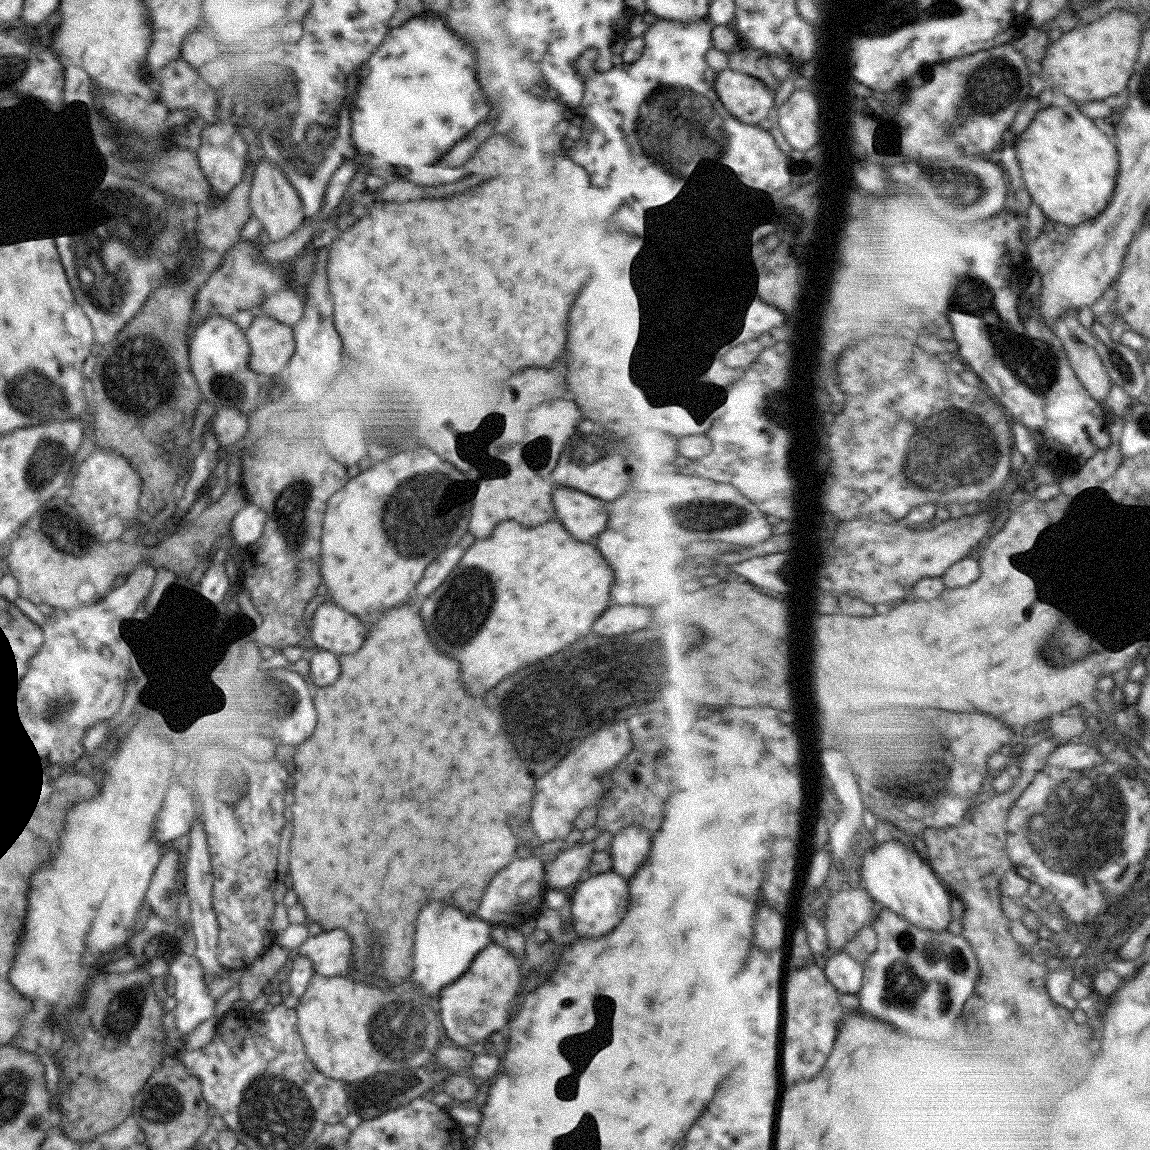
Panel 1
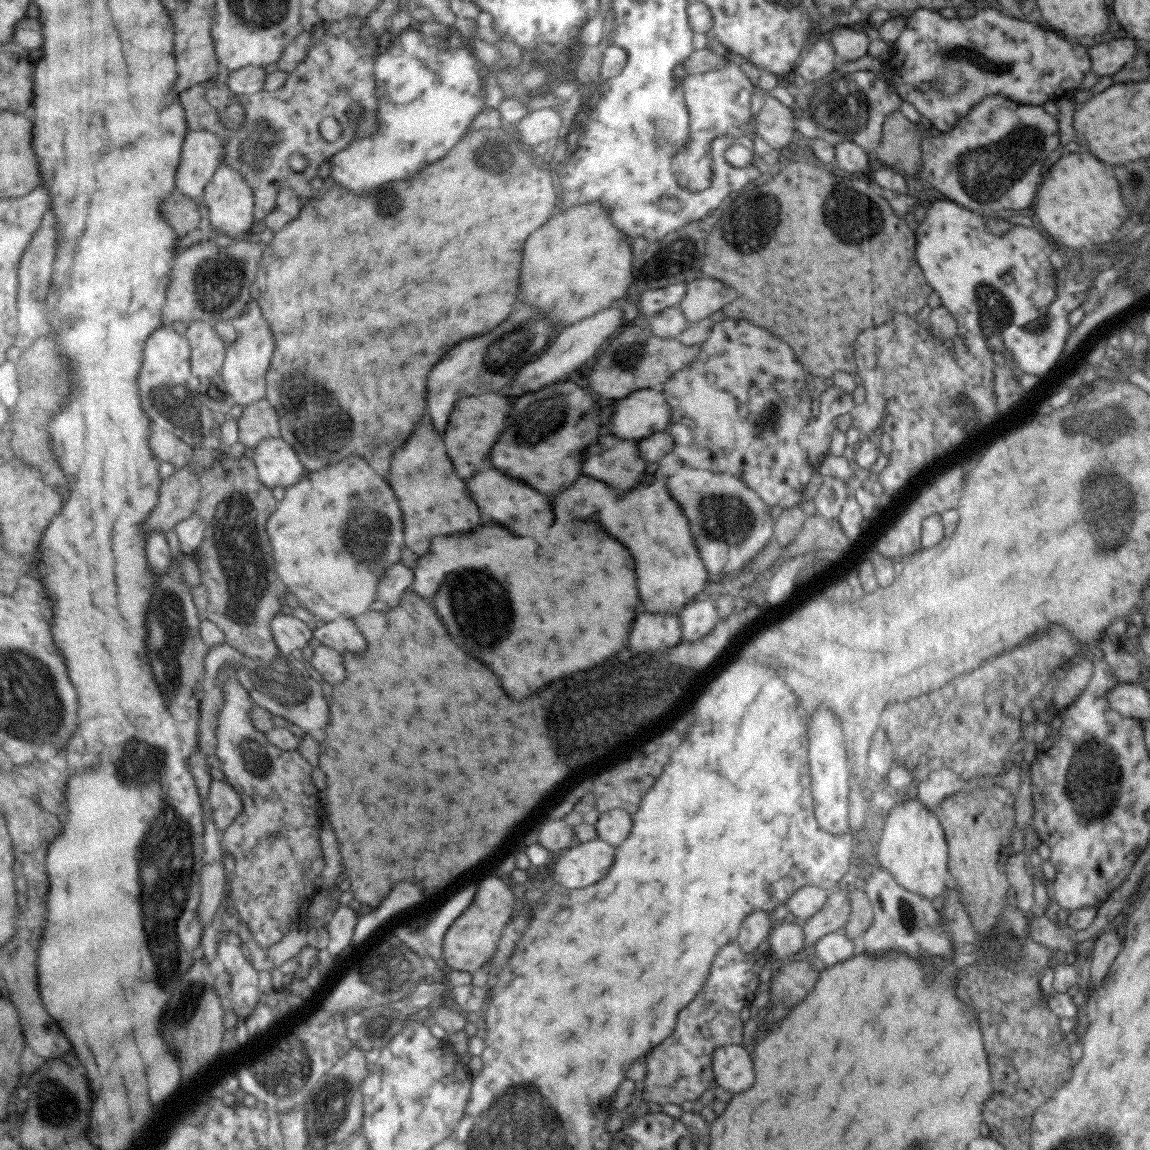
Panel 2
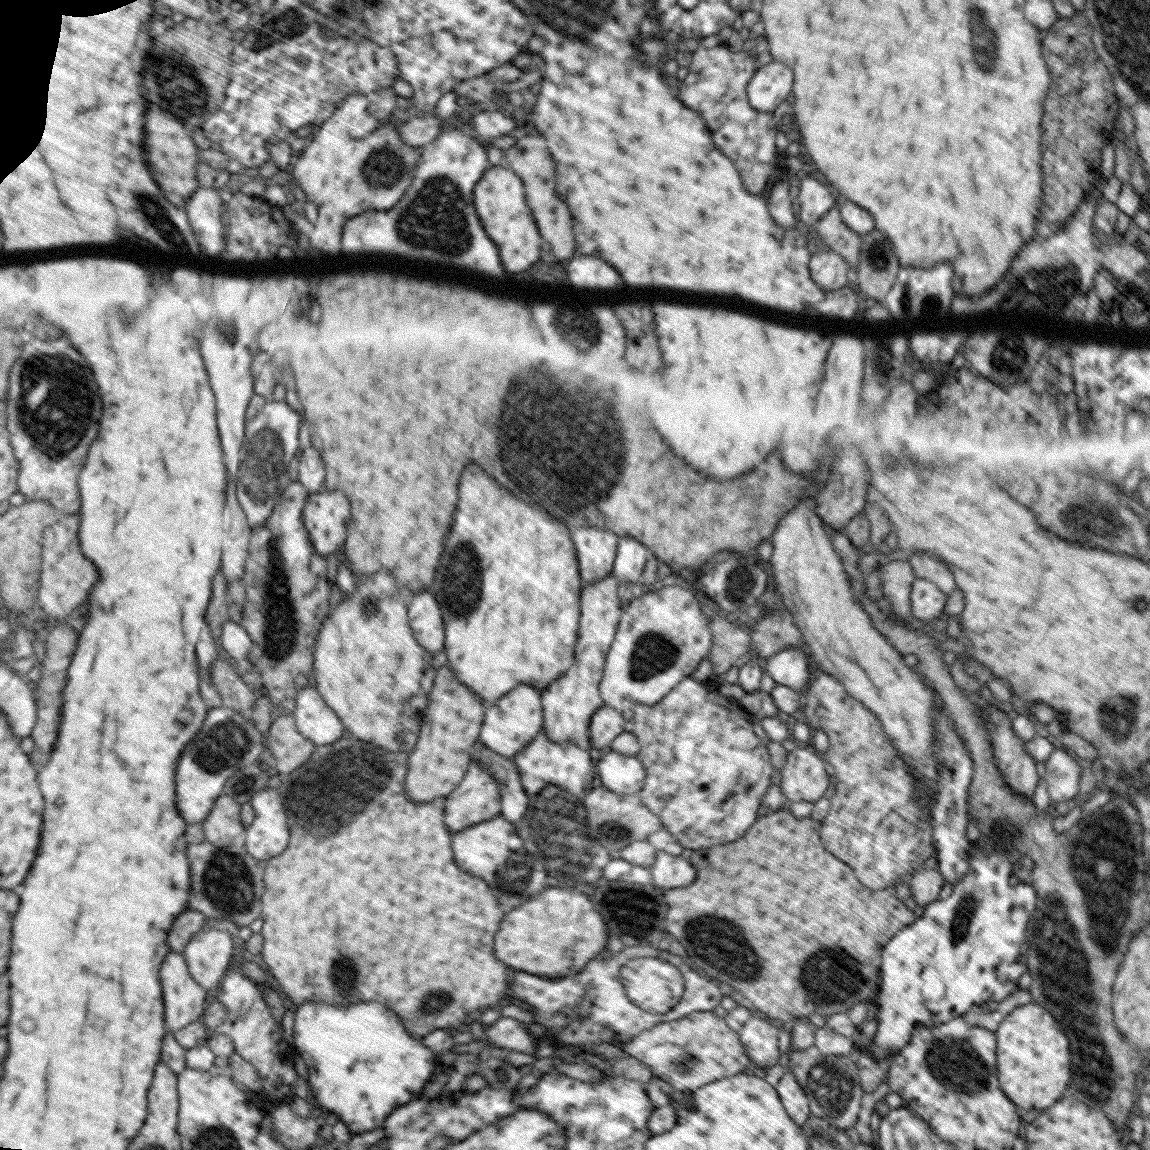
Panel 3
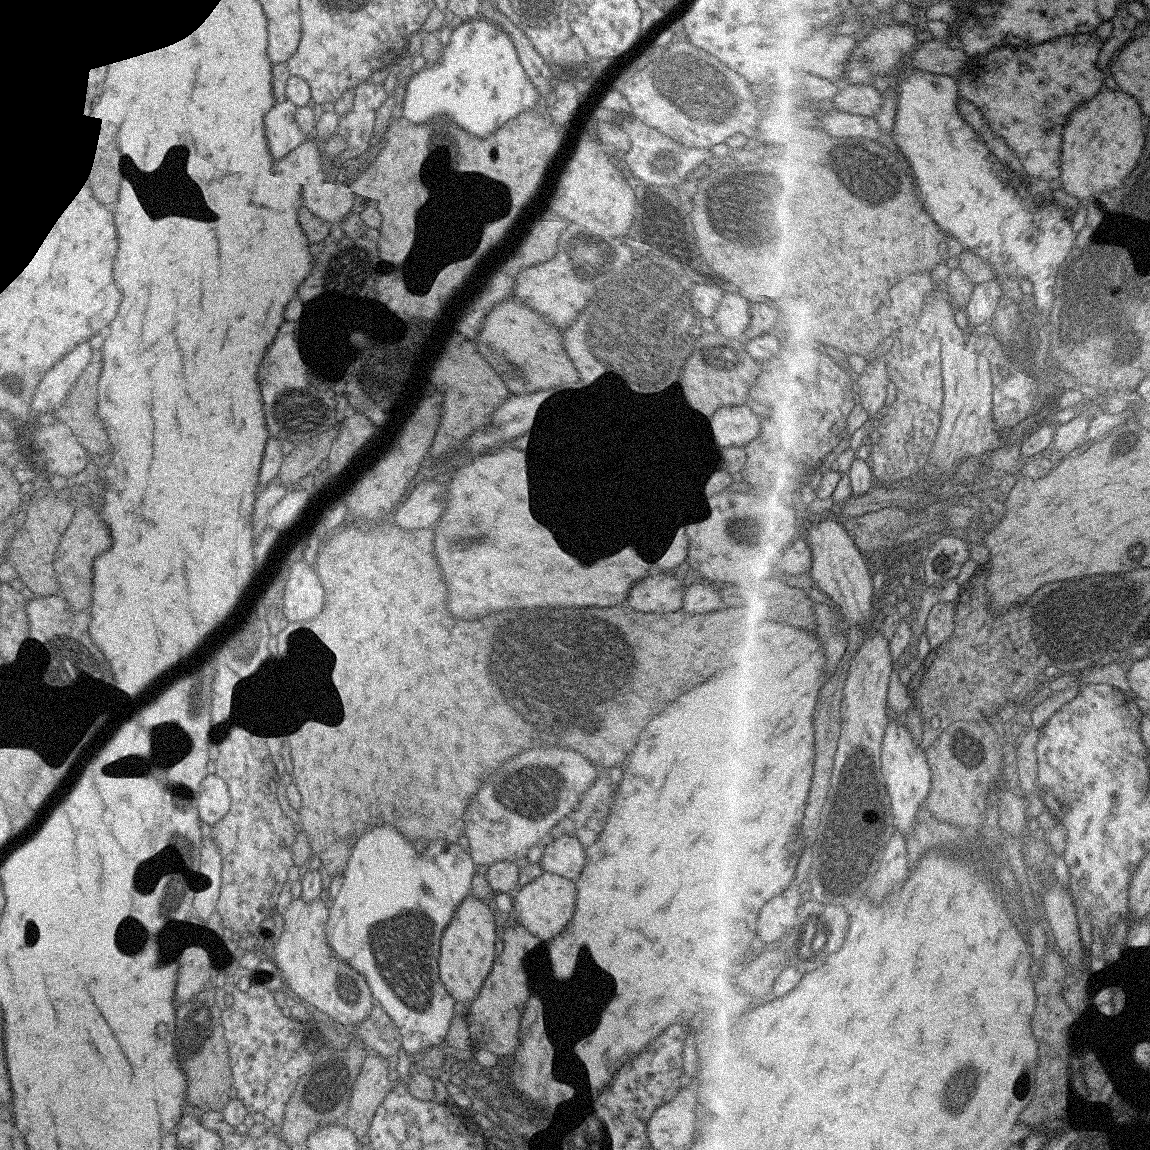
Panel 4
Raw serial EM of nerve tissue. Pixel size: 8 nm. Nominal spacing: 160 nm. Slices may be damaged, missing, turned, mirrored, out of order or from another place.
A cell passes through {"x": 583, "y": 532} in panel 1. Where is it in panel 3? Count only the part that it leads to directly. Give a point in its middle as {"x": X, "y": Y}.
{"x": 510, "y": 723}

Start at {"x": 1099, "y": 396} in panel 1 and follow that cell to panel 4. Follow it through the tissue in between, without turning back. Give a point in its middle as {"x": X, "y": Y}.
{"x": 1068, "y": 437}

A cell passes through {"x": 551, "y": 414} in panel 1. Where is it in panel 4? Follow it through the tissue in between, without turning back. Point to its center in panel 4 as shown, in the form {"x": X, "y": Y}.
{"x": 519, "y": 346}

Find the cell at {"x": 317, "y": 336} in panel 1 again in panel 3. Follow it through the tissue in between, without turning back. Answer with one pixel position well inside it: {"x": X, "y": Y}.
{"x": 268, "y": 837}

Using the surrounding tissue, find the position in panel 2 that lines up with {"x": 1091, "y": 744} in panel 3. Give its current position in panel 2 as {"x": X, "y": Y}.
{"x": 1092, "y": 387}

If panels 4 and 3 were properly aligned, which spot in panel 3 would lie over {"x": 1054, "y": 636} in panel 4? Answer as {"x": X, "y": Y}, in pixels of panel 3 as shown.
{"x": 1082, "y": 507}

